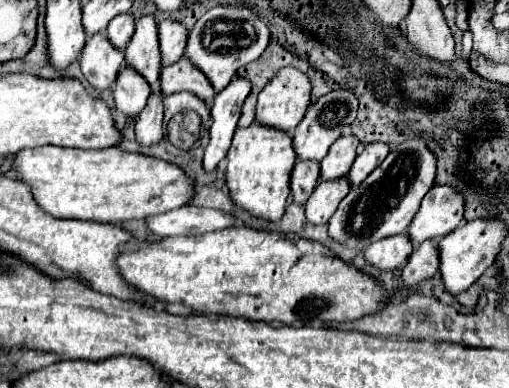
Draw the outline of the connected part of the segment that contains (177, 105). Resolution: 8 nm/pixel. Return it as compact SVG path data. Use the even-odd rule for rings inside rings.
M174 93L174 95L168 95L164 97L164 109L166 109L166 115L164 115L164 125L172 119L172 115L176 115L178 111L196 111L200 117L202 117L202 123L206 125L210 121L210 111L208 111L208 105L204 101L200 101L194 93Z

